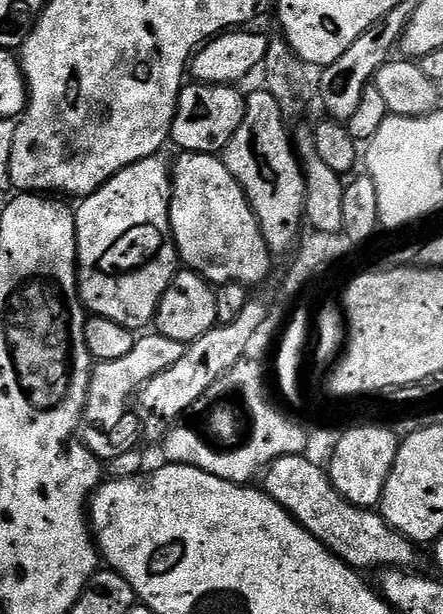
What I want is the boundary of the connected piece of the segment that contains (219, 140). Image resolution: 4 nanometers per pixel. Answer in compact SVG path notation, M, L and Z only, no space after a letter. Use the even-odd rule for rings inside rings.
M192 81L179 92L175 115L171 125L170 141L176 142L180 151L189 154L218 155L233 140L233 132L241 128L247 103L244 91L235 90L234 85L215 85Z

